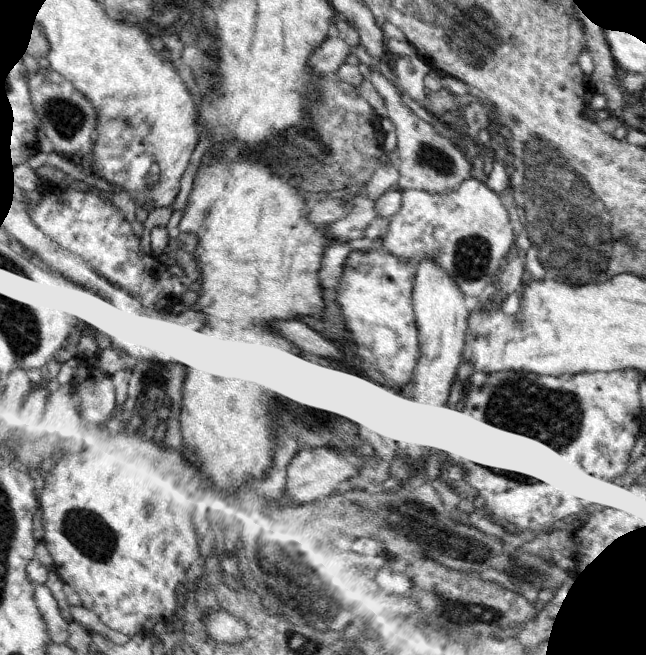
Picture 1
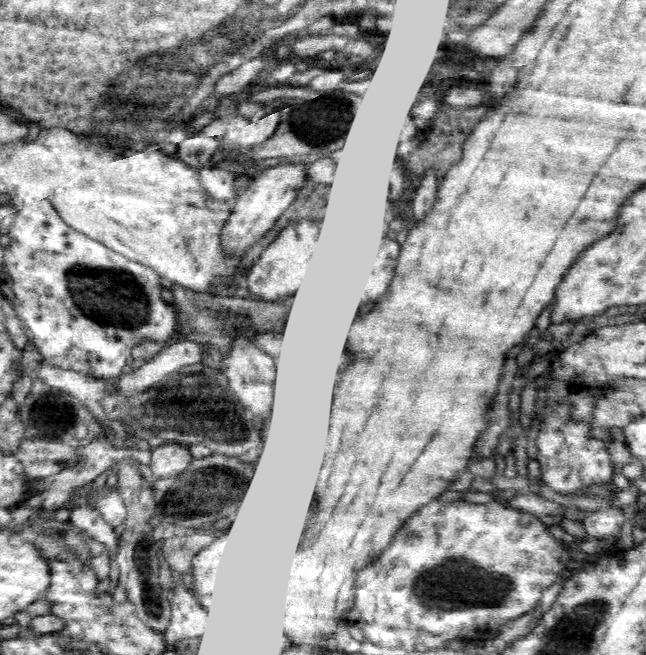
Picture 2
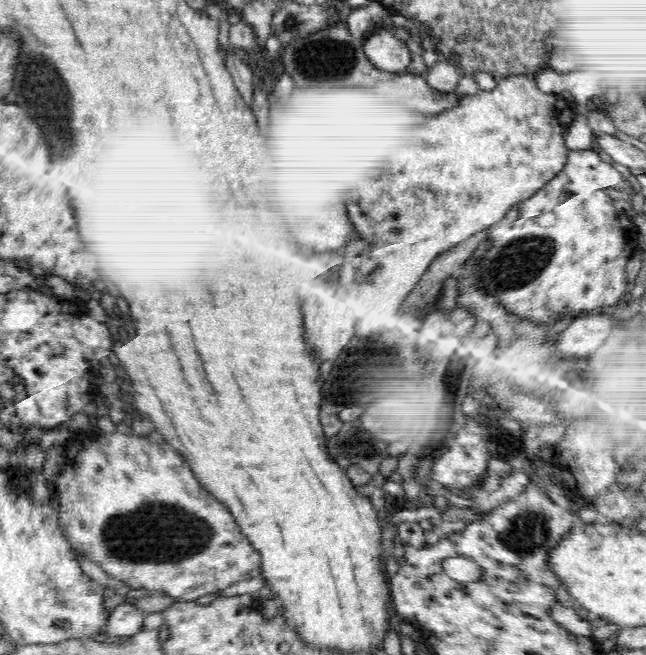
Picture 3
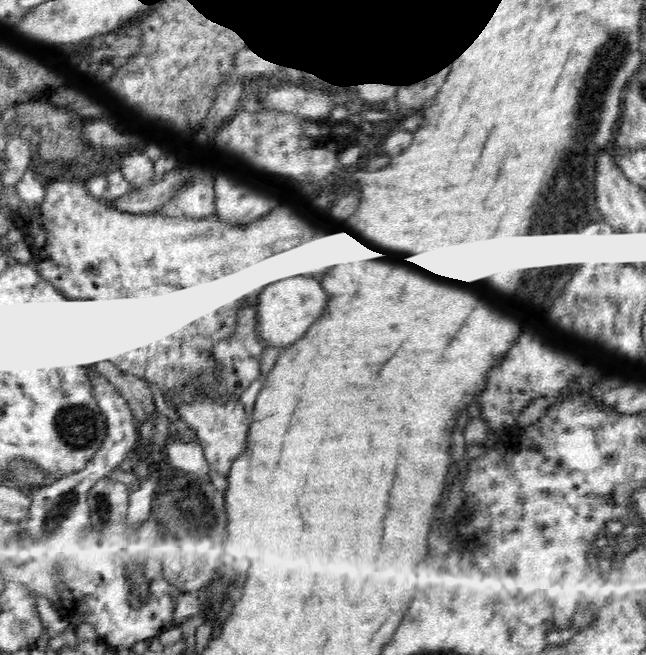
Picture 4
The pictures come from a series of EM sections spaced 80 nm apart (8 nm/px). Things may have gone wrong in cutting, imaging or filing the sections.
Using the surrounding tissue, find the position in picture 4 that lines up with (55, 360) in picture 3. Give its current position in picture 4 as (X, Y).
(543, 515)

